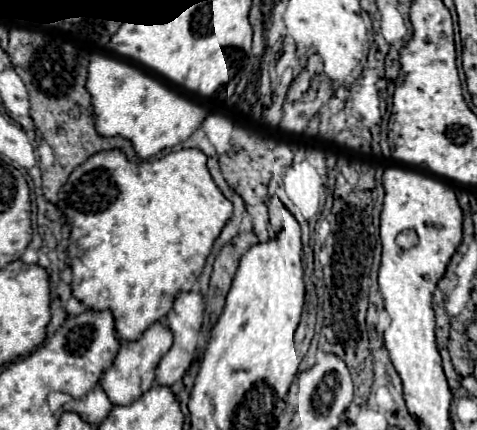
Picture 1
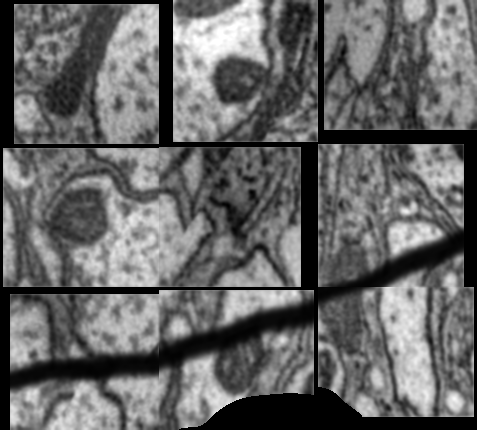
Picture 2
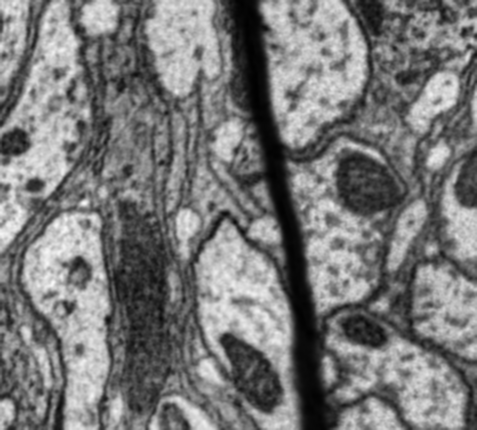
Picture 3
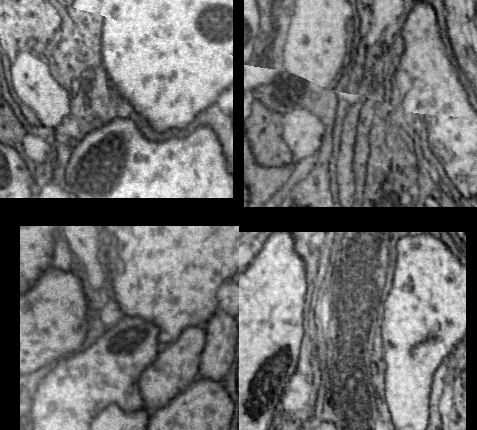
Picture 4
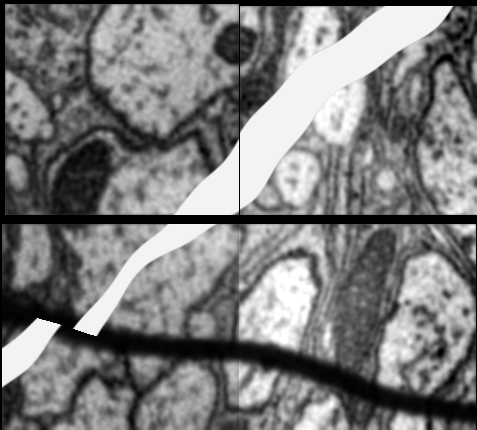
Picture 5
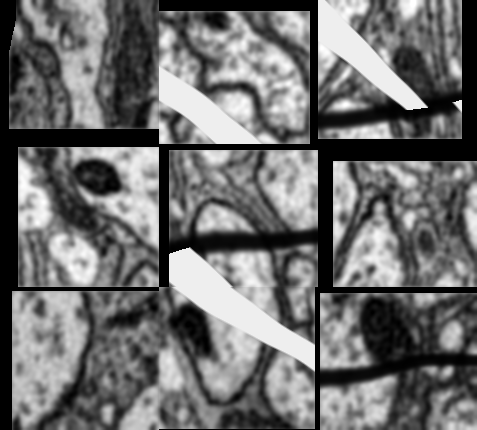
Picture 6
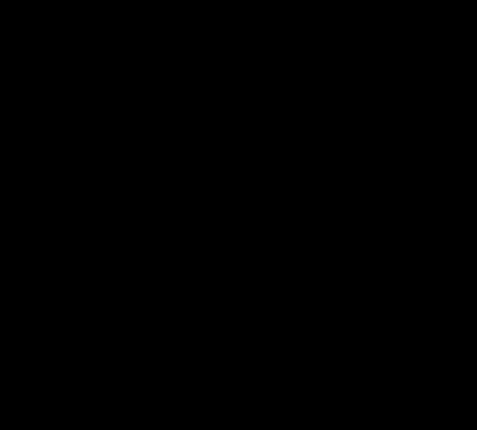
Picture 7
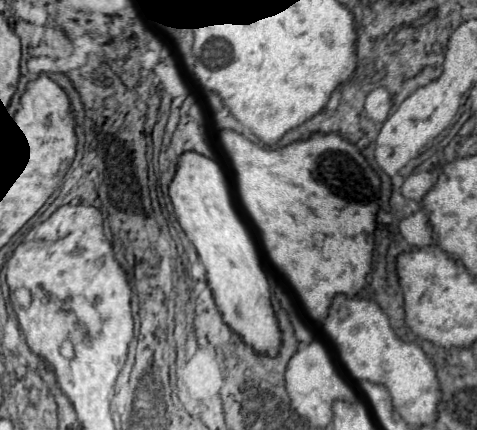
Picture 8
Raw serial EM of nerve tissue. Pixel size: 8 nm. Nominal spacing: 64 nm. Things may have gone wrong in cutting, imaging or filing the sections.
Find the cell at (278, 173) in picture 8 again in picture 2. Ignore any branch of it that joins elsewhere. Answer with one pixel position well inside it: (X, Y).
(128, 262)

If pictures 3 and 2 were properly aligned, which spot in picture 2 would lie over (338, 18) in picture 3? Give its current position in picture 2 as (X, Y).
(121, 44)

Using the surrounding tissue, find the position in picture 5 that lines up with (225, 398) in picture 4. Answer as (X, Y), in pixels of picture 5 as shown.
(207, 380)

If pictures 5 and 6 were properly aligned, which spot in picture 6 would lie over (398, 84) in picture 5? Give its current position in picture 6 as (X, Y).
(428, 209)

